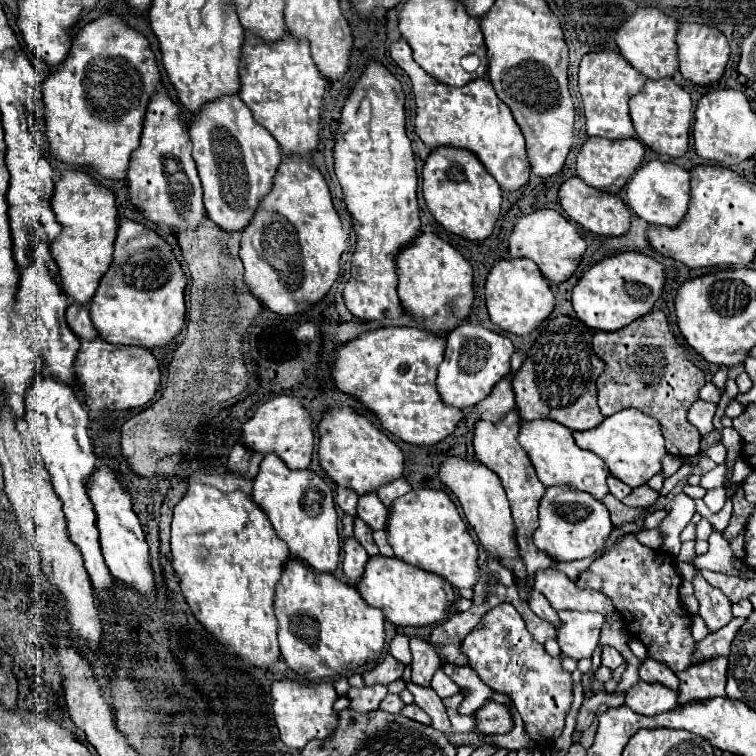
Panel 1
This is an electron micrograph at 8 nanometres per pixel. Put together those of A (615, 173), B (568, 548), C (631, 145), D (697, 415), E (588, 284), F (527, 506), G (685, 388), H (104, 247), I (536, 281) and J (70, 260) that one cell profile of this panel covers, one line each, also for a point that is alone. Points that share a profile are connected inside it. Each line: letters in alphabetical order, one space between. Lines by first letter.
A C
B
D
E
F
G
H J
I

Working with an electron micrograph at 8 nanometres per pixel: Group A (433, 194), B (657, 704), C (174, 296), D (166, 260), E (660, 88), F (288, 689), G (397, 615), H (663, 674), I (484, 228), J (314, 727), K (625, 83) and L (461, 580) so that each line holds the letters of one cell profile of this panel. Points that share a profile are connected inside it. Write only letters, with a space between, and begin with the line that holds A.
A I
B
C D
E
F J
G
H
K
L

